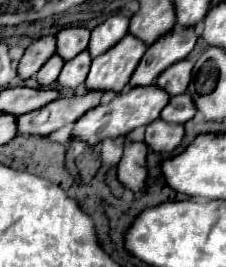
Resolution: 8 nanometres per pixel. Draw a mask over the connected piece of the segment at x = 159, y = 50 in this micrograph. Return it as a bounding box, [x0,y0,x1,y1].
[129,26,197,86]

